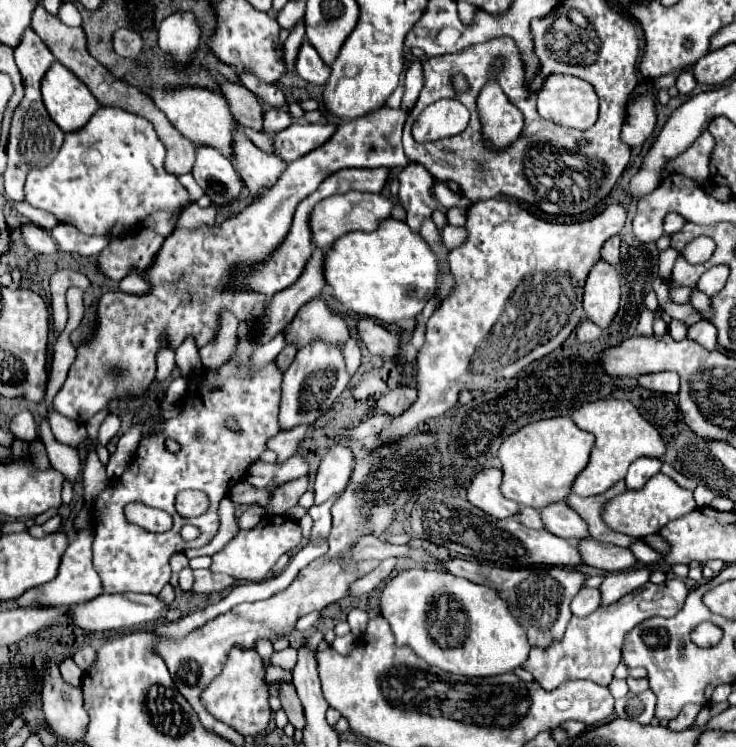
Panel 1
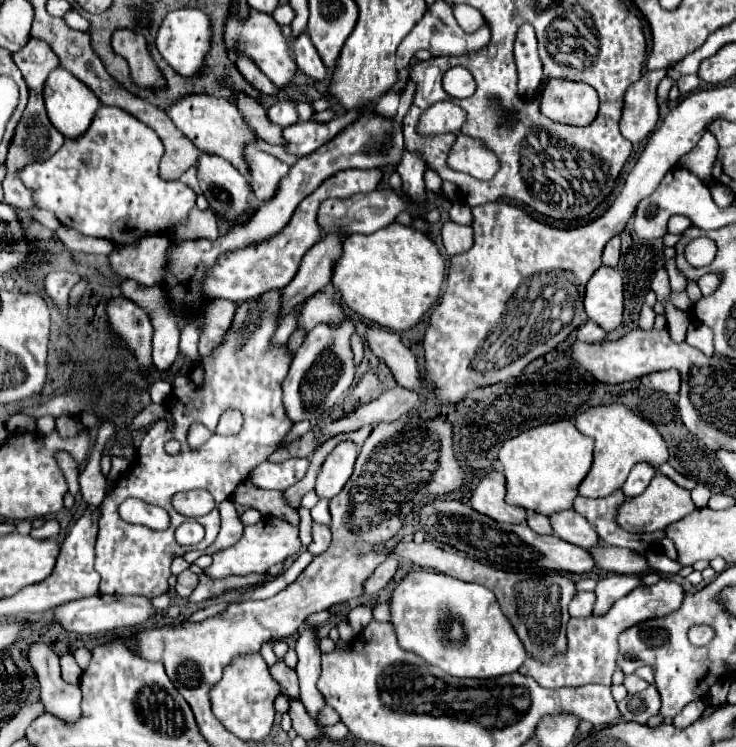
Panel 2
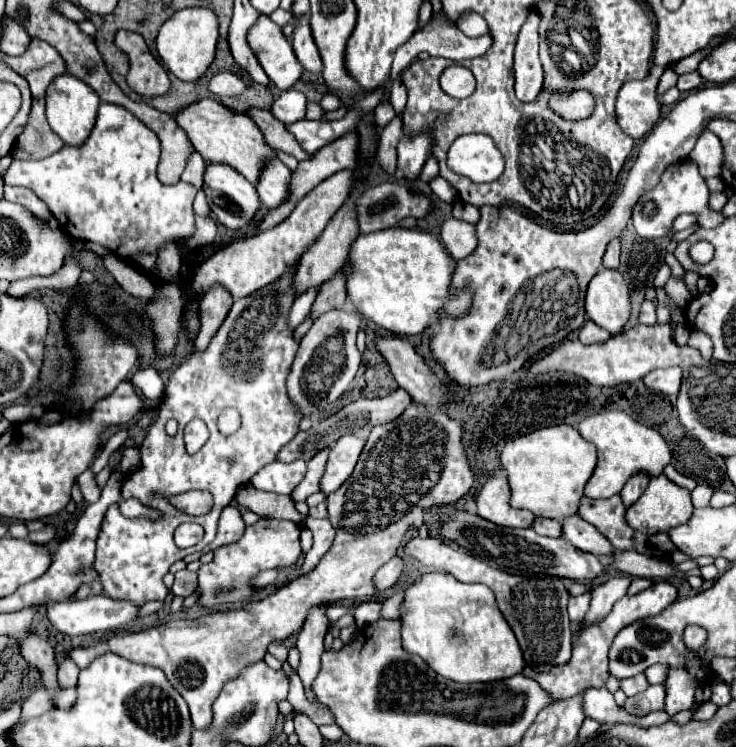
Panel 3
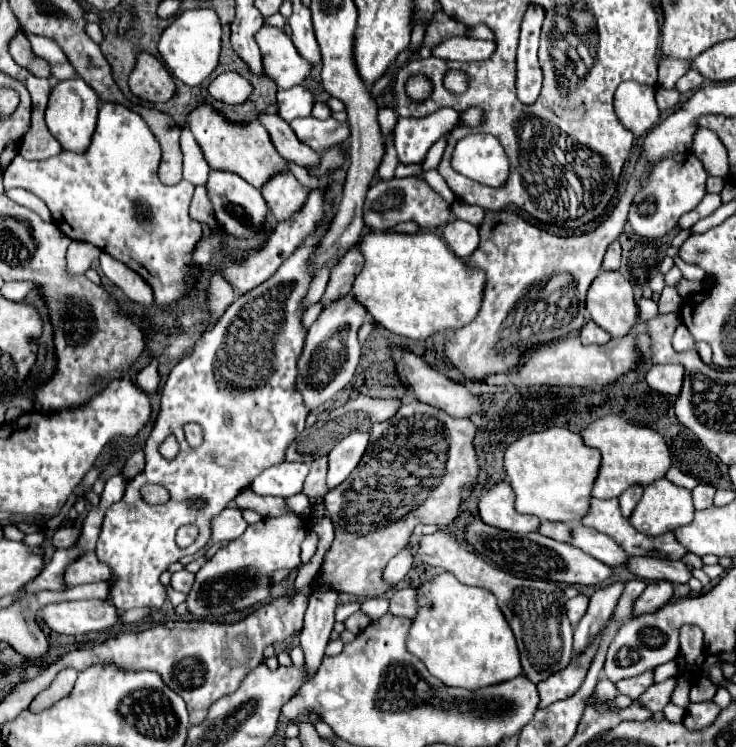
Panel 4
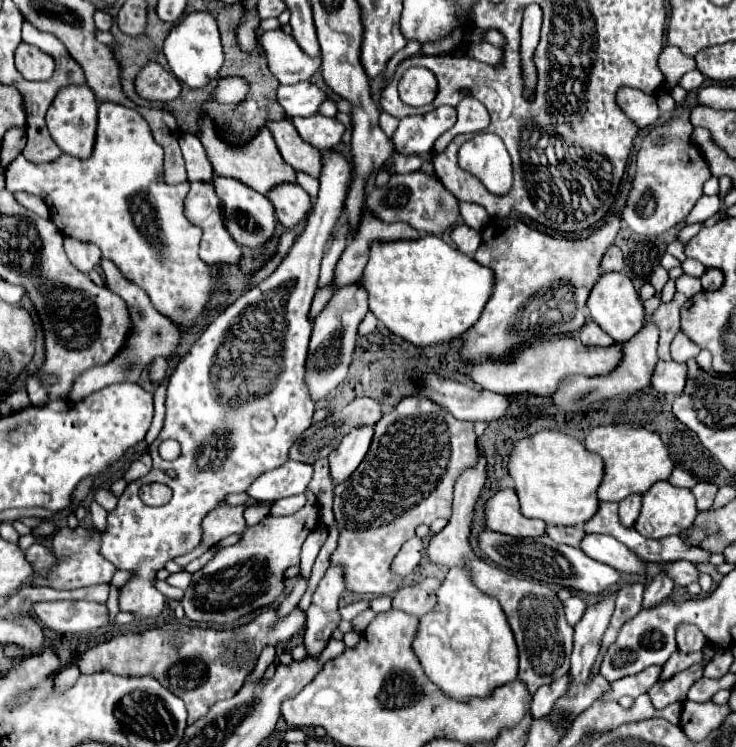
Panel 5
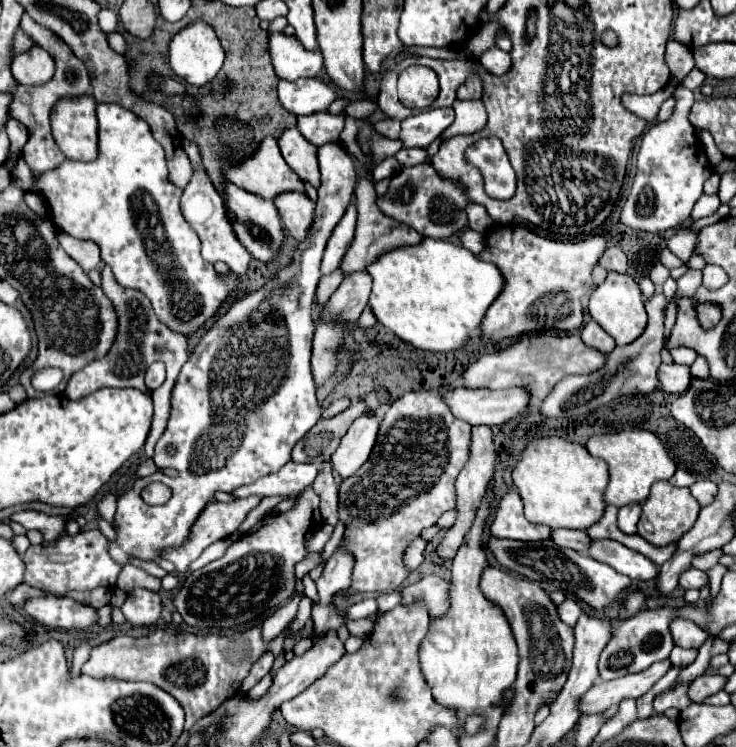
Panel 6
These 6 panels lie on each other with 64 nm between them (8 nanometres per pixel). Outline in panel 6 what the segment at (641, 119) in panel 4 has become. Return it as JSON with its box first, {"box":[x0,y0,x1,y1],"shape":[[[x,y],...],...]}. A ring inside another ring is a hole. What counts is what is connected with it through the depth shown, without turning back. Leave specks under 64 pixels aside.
{"box":[624,83,676,122],"shape":[[[669,83],[664,88],[658,90],[656,94],[650,94],[650,96],[636,96],[636,94],[624,94],[624,106],[628,110],[632,110],[634,114],[638,114],[640,118],[646,118],[648,122],[654,122],[660,106],[664,100],[668,100],[674,91],[676,86]]]}

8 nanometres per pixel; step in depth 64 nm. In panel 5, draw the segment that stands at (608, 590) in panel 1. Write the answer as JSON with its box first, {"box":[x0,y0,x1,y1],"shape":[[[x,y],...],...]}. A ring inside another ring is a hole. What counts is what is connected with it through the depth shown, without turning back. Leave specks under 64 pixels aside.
{"box":[550,594,616,728],"shape":[[[610,594],[610,596],[602,596],[594,606],[590,606],[584,616],[580,618],[580,622],[574,626],[574,652],[572,652],[572,668],[570,668],[570,686],[566,690],[566,694],[562,698],[558,698],[558,702],[554,702],[552,706],[552,712],[550,712],[550,720],[556,728],[566,728],[580,712],[584,712],[586,708],[590,708],[596,698],[602,696],[602,690],[606,690],[608,682],[596,674],[592,678],[592,666],[600,654],[600,648],[602,648],[602,638],[604,638],[604,632],[610,624],[610,618],[612,618],[612,612],[614,612],[614,600],[616,596]]]}

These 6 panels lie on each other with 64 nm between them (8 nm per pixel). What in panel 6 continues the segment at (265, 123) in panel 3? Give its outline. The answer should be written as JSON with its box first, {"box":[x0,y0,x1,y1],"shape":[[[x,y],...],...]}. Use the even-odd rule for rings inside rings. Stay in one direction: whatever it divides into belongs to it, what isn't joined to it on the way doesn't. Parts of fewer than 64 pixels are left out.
{"box":[278,128,320,188],"shape":[[[296,128],[284,130],[282,138],[278,138],[278,144],[280,144],[284,160],[300,176],[300,180],[318,188],[320,186],[320,172],[318,172],[316,146],[310,144]]]}

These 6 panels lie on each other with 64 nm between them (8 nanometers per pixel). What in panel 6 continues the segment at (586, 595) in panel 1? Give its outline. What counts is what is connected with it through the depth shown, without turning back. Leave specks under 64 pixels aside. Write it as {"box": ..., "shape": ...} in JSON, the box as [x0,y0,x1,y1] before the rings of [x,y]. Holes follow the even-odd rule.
{"box":[558,600,582,626],"shape":[[[564,600],[560,606],[558,606],[558,618],[562,622],[566,622],[568,626],[574,626],[574,622],[578,620],[578,616],[582,614],[580,606],[574,602],[574,600]]]}

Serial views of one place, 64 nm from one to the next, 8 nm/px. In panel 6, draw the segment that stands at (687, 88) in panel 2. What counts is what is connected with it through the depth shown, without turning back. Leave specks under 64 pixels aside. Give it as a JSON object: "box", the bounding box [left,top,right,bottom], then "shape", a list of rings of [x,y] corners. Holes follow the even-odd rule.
{"box":[682,68,706,90],"shape":[[[694,68],[694,70],[682,80],[682,86],[690,88],[690,90],[696,90],[696,88],[700,88],[700,86],[704,84],[704,78],[706,78],[706,74],[700,72],[698,68]]]}

